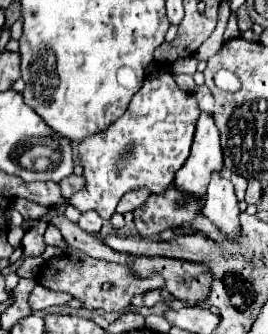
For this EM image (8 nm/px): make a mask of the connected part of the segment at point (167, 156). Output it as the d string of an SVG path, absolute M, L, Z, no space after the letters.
M162 70L156 76L148 76L122 118L106 132L78 144L86 186L70 198L70 204L80 212L96 210L108 220L128 190L144 186L156 194L164 192L190 154L198 116L196 98L182 92L170 72Z

